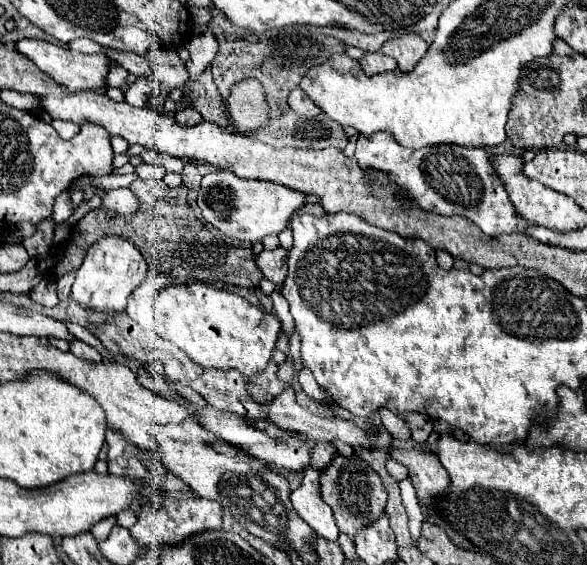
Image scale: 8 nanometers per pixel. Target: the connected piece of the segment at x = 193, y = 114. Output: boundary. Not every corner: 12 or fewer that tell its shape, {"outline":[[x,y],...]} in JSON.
{"outline":[[183,108],[175,114],[181,126],[201,124],[203,116],[195,108]]}

